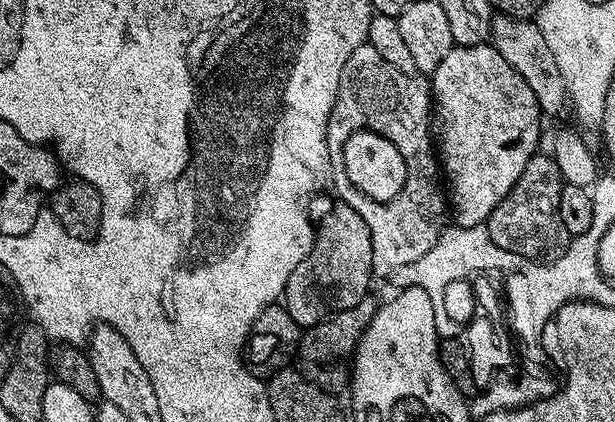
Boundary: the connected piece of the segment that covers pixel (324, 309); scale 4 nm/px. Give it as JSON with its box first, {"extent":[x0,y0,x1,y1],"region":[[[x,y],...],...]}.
{"extent":[281,202,373,330],"region":[[[334,202],[334,205],[323,214],[322,221],[317,221],[314,243],[309,245],[306,257],[290,270],[281,299],[292,320],[305,330],[328,316],[334,316],[337,312],[343,312],[359,304],[371,291],[370,280],[372,281],[373,276],[372,238],[368,226],[364,226],[364,218],[360,218],[360,214],[352,210],[352,206]]]}

